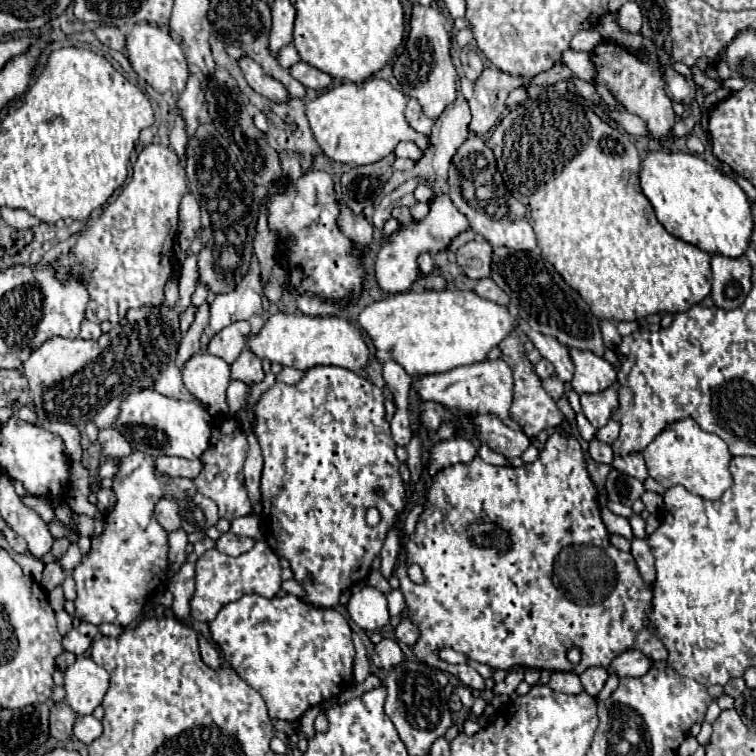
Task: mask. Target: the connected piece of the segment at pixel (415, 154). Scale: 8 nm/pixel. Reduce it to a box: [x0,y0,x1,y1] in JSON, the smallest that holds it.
[395,143,423,161]

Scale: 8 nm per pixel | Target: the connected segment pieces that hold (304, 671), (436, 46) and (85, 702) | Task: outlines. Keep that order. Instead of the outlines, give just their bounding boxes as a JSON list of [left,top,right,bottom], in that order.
[[209,595,355,721],[393,5,457,121],[65,657,109,715]]

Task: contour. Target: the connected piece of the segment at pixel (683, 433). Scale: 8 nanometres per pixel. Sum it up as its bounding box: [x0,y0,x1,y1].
[643,419,733,499]

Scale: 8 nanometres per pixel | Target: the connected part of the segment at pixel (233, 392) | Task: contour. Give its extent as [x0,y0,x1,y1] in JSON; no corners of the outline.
[227,381,247,415]

